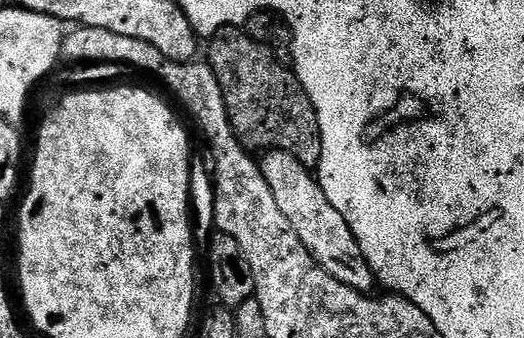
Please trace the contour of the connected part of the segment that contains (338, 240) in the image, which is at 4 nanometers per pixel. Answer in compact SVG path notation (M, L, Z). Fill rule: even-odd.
M266 150L260 155L259 161L263 180L267 180L267 188L271 188L283 216L287 216L291 228L295 228L295 236L299 236L303 248L307 248L323 272L327 272L327 276L335 276L335 280L340 282L372 283L373 269L359 249L347 220L343 220L343 215L333 207L331 200L327 200L327 192L323 192L317 182L316 173L310 167L299 164L291 152L282 150Z

